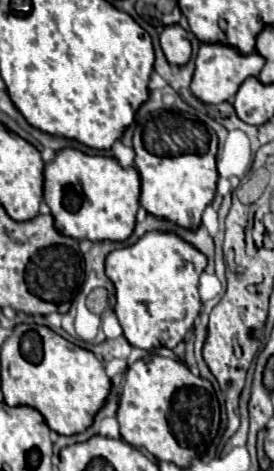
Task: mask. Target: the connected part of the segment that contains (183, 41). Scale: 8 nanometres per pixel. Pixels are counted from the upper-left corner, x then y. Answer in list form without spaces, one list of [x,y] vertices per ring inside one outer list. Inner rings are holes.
[[[180,24],[162,28],[160,46],[162,46],[168,62],[174,64],[174,66],[182,66],[190,60],[192,46],[190,46],[190,40],[188,40],[188,32]]]

